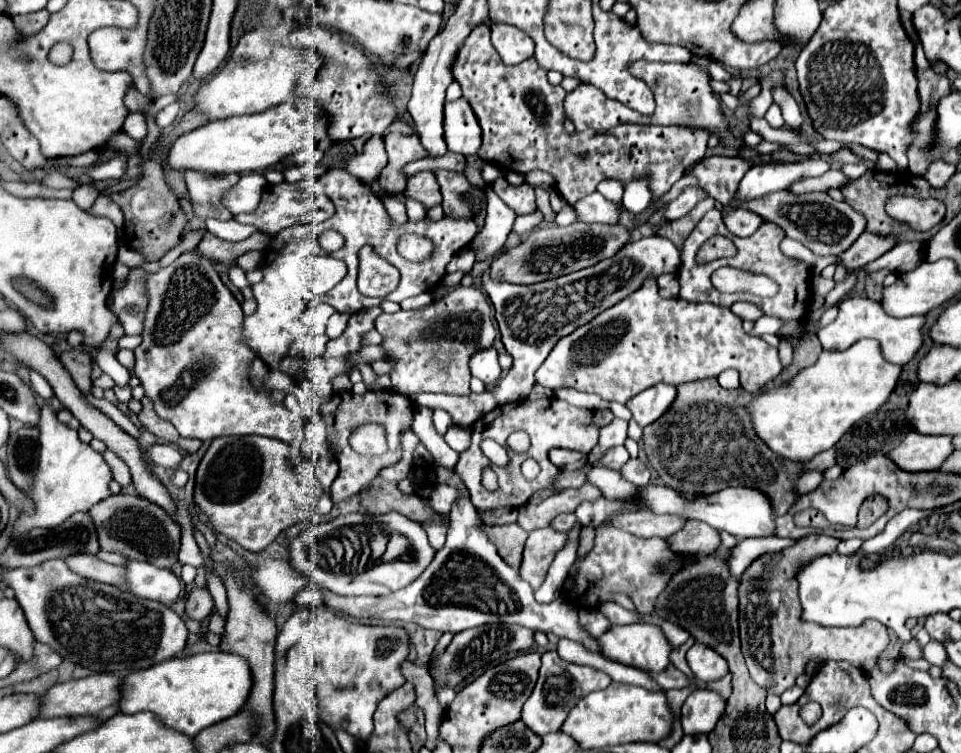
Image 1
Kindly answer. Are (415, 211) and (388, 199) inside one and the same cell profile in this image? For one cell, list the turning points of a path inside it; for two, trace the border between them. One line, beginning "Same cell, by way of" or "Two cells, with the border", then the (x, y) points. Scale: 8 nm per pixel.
Two cells, with the border (405, 196), (404, 203), (406, 207), (406, 214), (408, 217), (407, 220)

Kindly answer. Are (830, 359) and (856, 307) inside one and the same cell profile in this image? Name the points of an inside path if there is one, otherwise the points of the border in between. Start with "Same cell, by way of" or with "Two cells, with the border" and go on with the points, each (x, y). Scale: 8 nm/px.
Two cells, with the border (824, 349), (843, 351), (855, 345), (859, 340), (875, 339), (880, 342), (883, 356), (888, 361), (891, 361), (893, 364), (904, 365)

